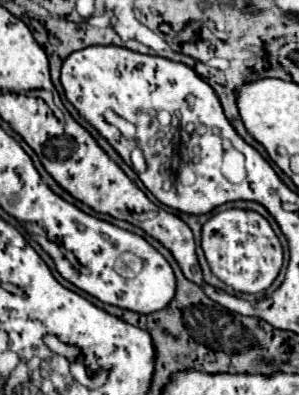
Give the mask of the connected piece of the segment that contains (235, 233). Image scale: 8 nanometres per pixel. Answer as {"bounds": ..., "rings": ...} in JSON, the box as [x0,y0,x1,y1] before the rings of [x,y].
{"bounds":[200,209,283,293],"rings":[[[226,209],[202,225],[200,243],[212,273],[238,293],[260,293],[272,285],[283,265],[283,247],[270,223],[256,211]]]}

